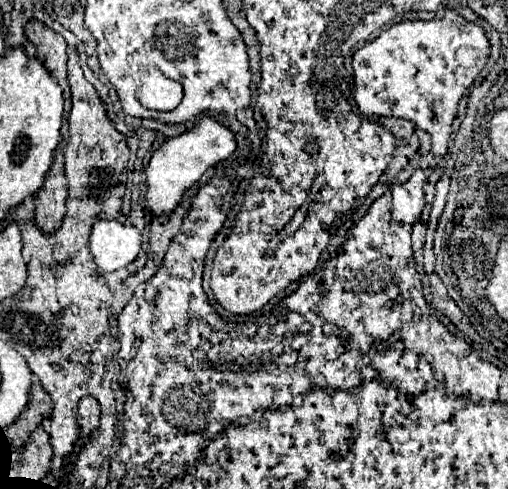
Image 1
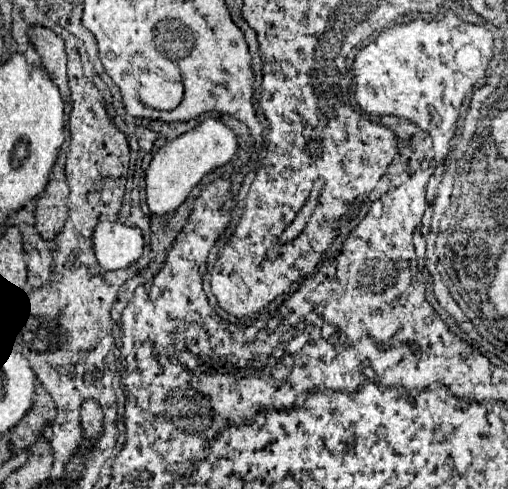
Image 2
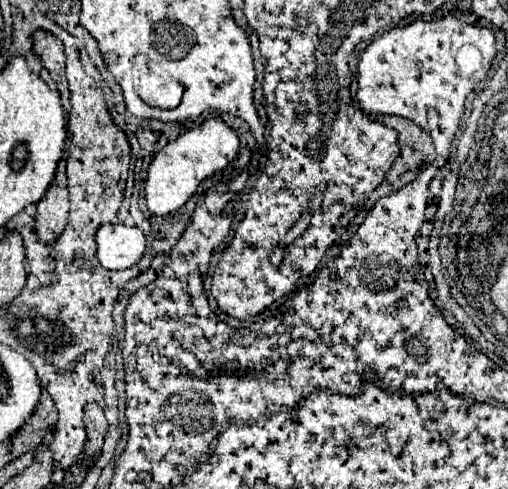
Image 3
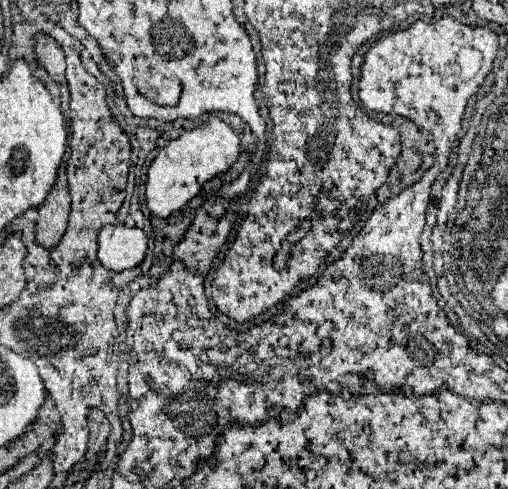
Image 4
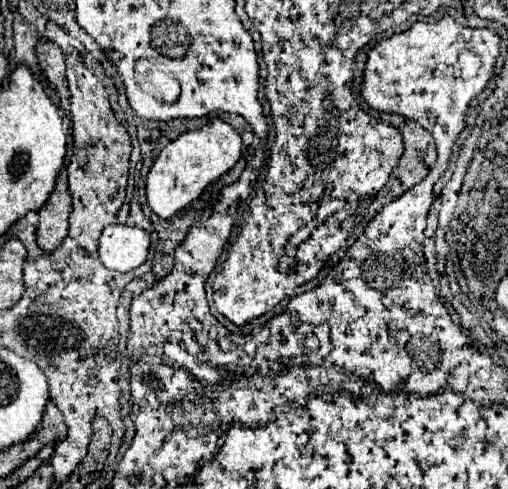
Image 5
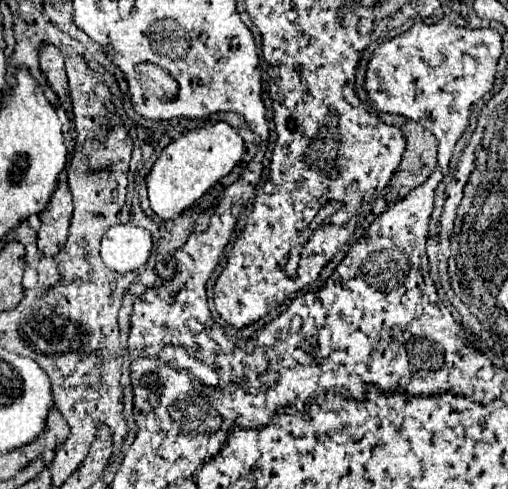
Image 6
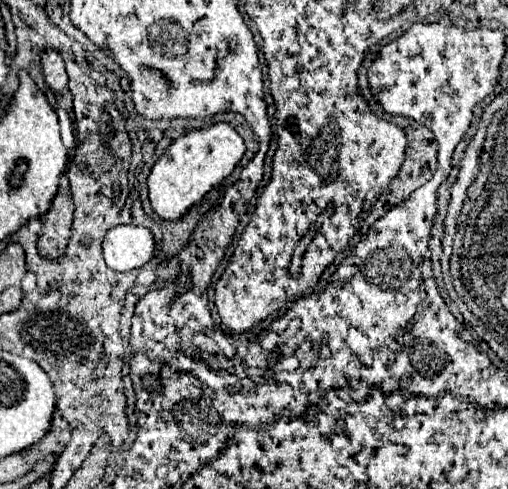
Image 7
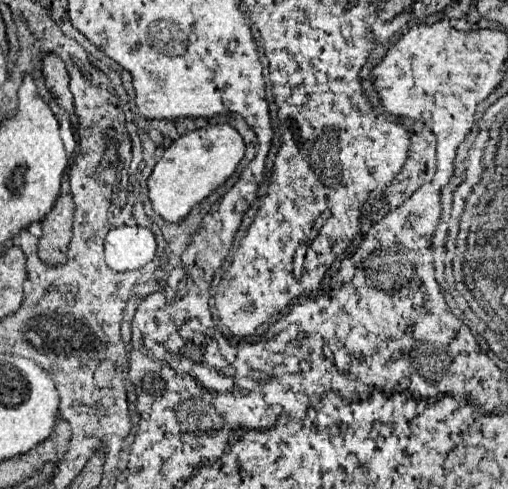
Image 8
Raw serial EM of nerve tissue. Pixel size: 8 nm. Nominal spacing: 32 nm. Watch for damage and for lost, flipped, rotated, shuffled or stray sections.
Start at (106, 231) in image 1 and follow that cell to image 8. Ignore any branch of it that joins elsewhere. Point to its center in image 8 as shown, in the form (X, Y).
(128, 248)

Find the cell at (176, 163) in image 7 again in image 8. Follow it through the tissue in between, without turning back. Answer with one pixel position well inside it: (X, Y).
(198, 162)

